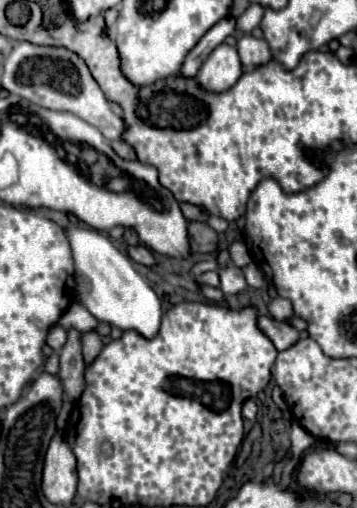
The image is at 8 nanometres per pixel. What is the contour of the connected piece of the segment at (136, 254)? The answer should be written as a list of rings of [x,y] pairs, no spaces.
[[[128,246],[128,254],[138,264],[144,264],[144,266],[154,266],[156,264],[152,252],[146,246]]]

